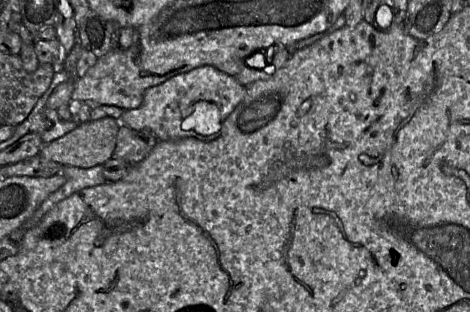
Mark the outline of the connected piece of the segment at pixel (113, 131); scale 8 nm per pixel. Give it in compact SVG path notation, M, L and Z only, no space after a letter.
M104 117L78 124L75 129L62 137L44 144L39 155L62 166L90 168L96 165L103 165L104 162L113 157L120 124L119 120L112 117Z

